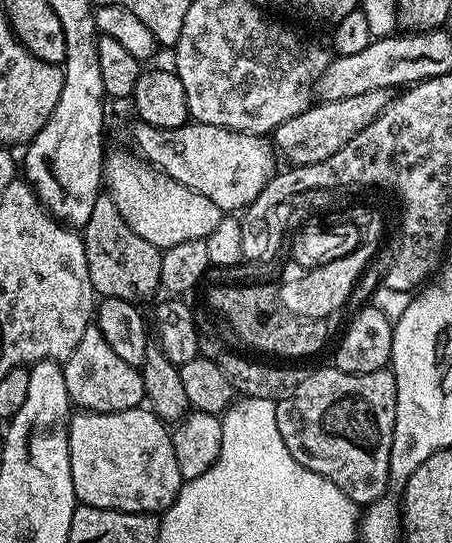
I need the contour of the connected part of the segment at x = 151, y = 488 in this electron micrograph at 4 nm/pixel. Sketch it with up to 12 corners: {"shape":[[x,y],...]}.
{"shape":[[147,408],[70,415],[76,503],[162,515],[185,479]]}

